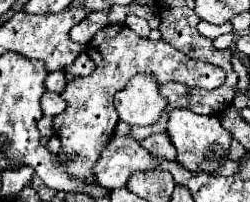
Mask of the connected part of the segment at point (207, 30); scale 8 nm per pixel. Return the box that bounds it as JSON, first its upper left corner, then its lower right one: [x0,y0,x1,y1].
[197,20,233,40]

